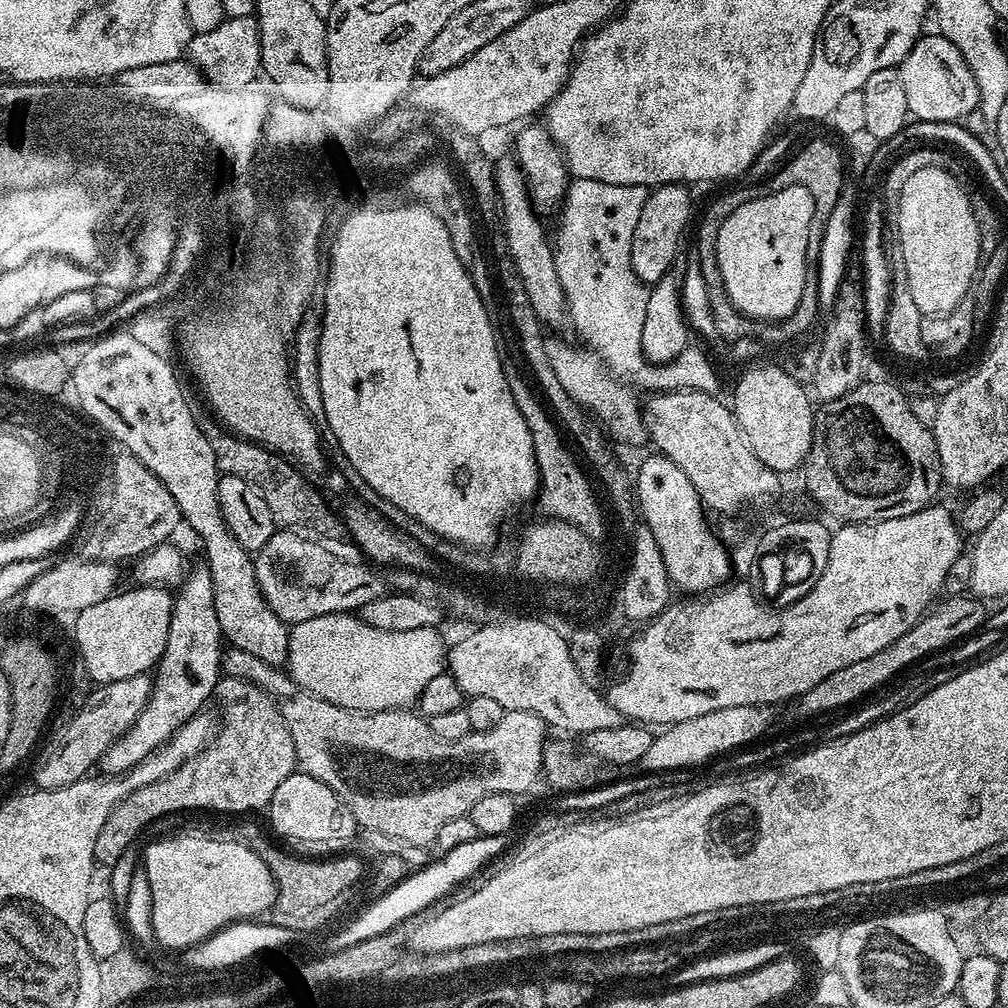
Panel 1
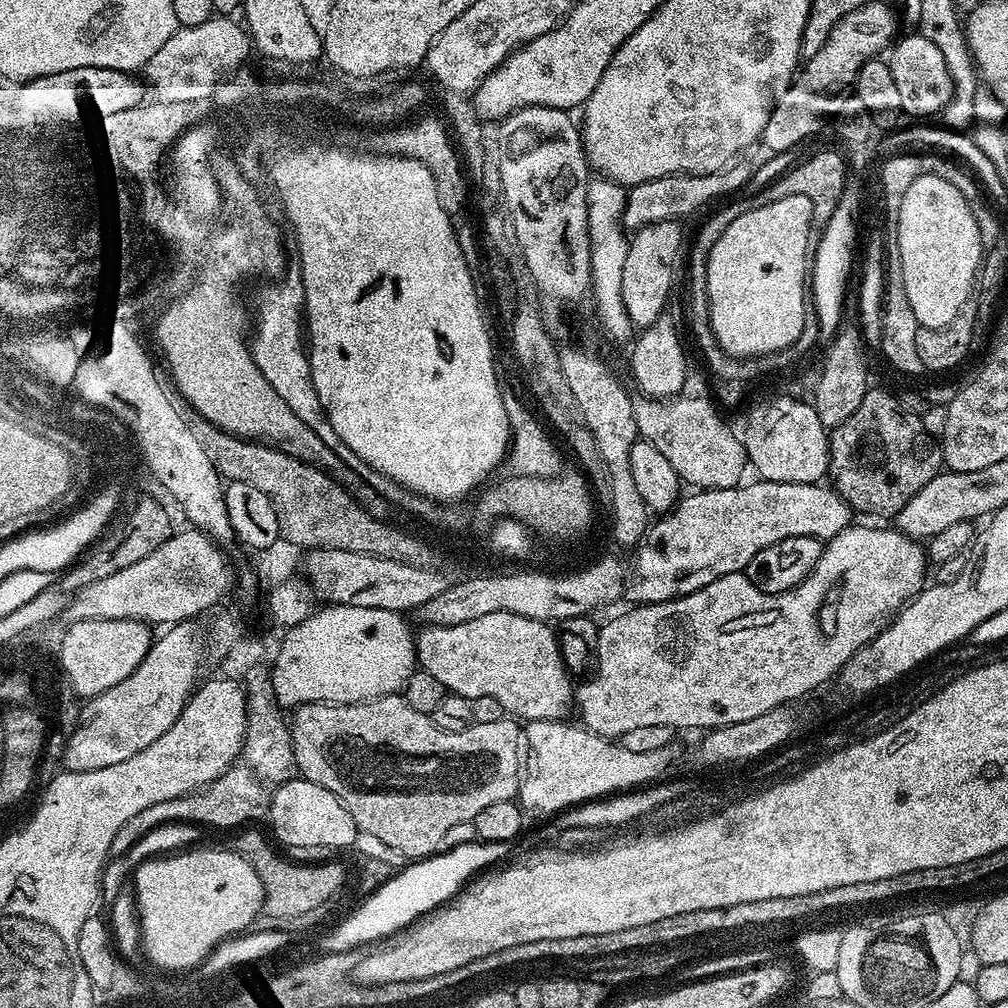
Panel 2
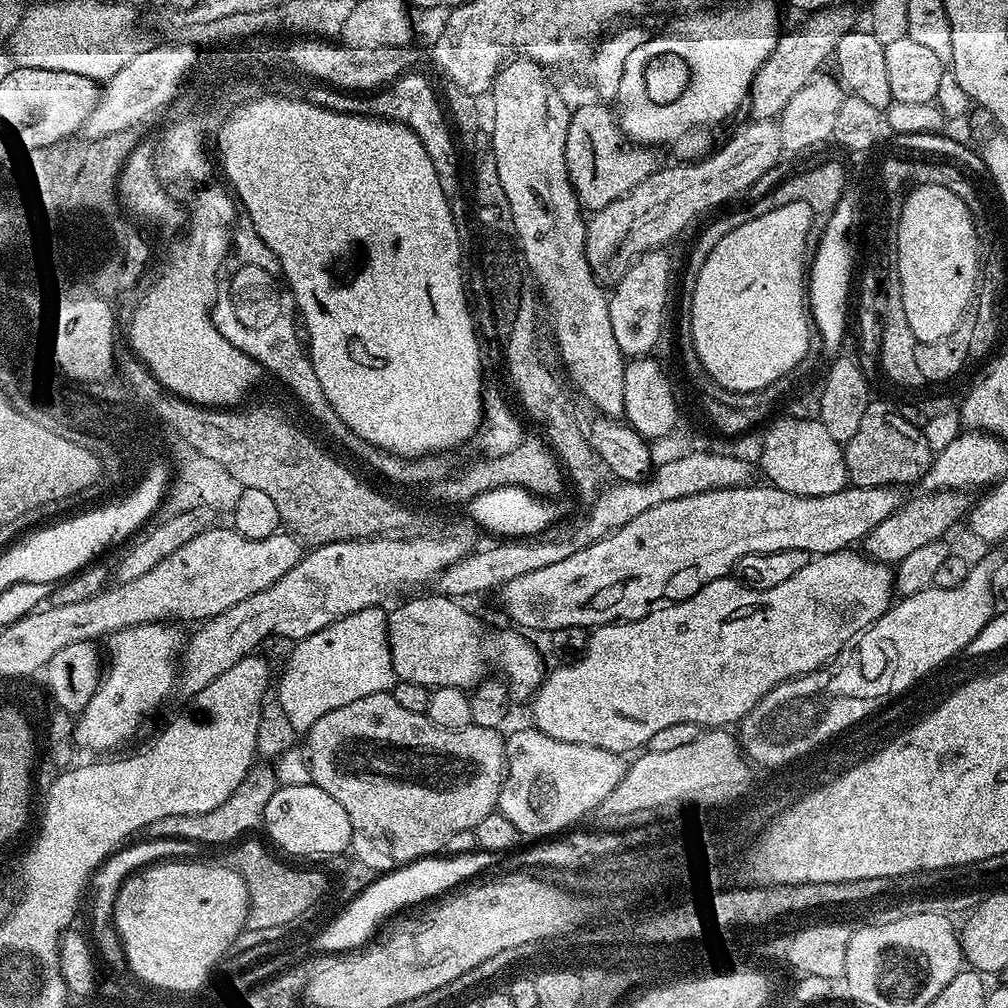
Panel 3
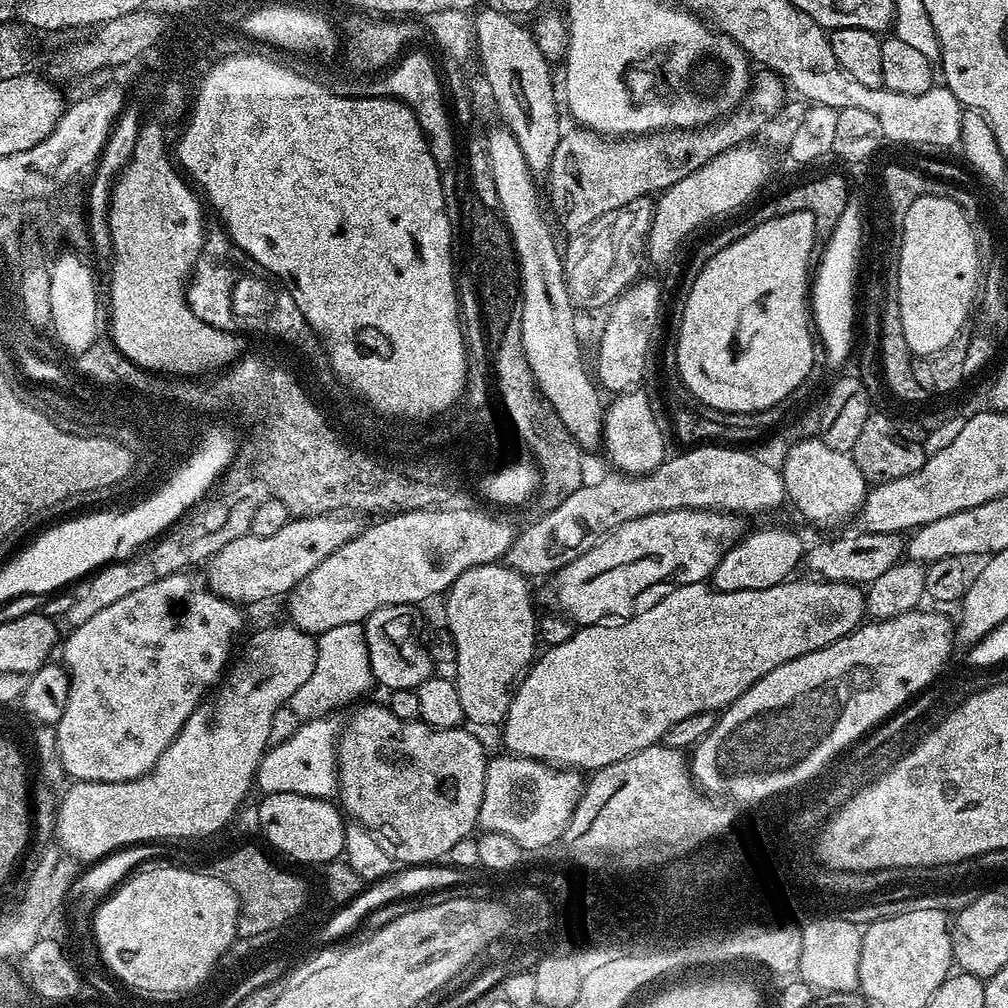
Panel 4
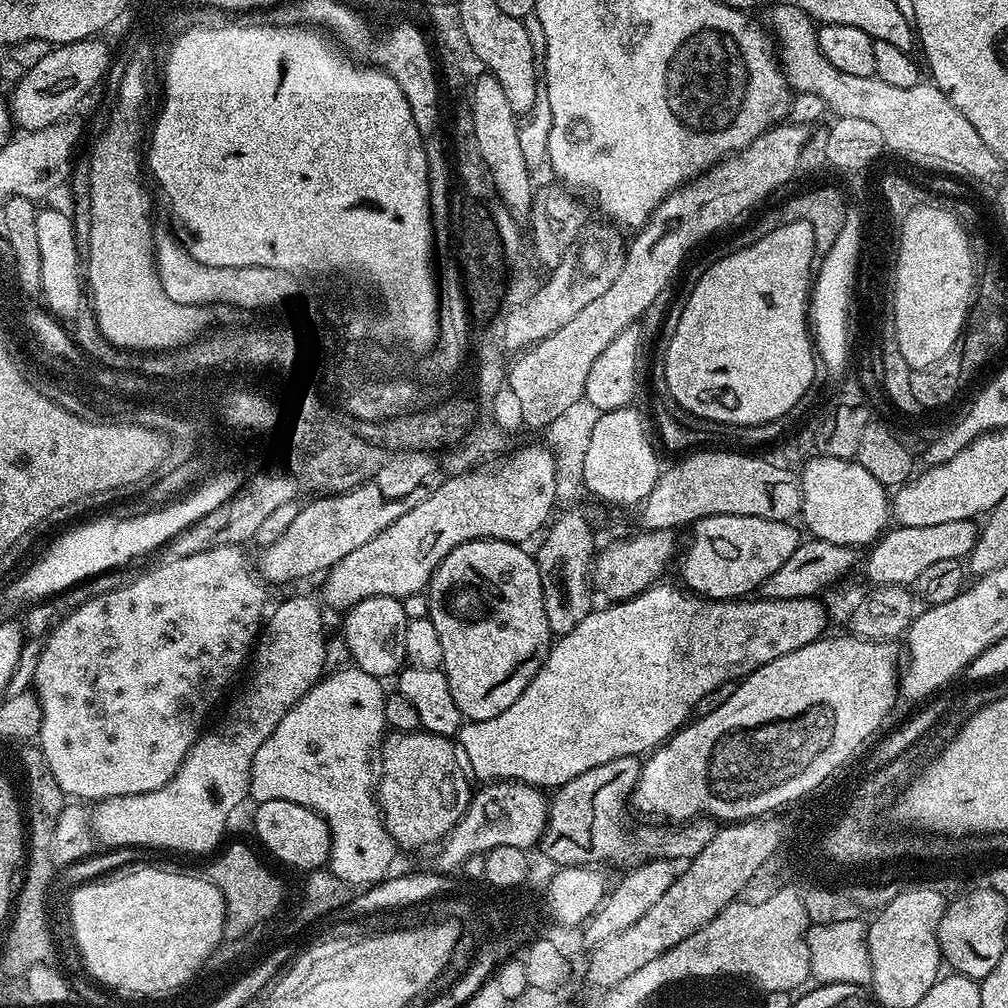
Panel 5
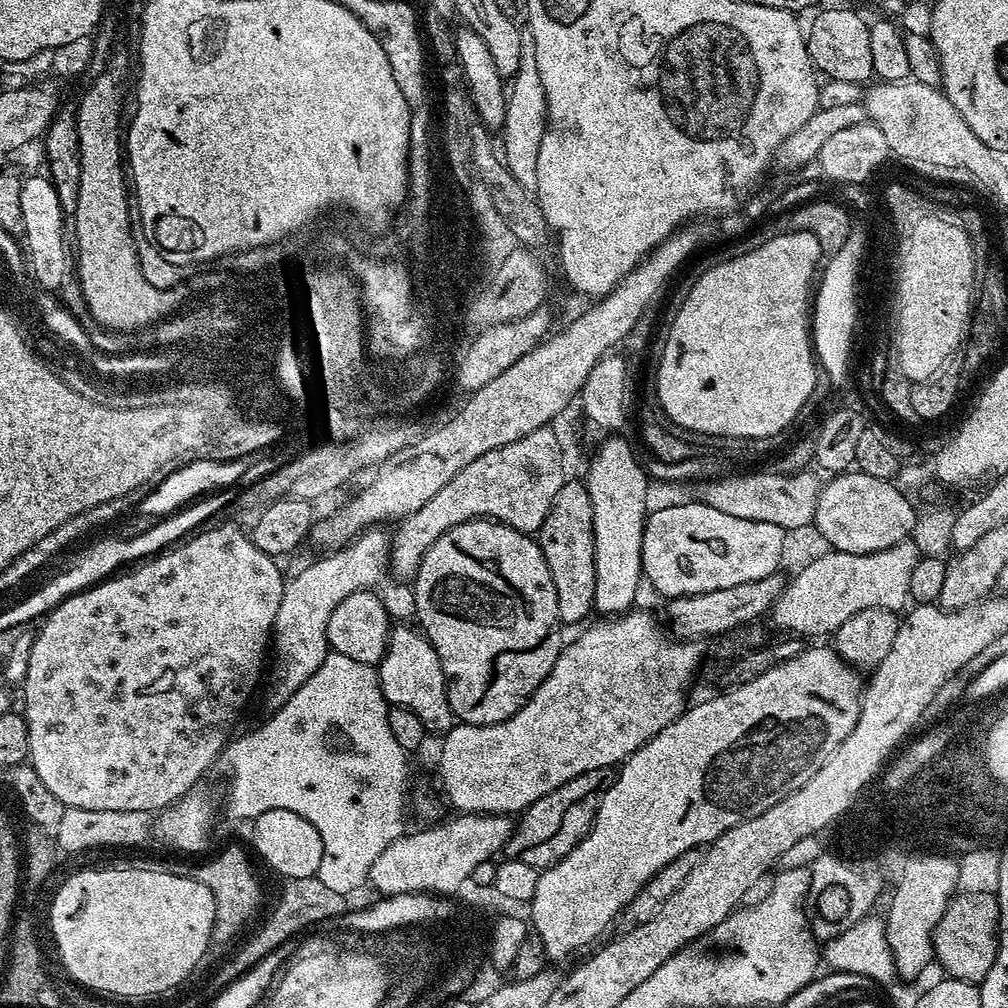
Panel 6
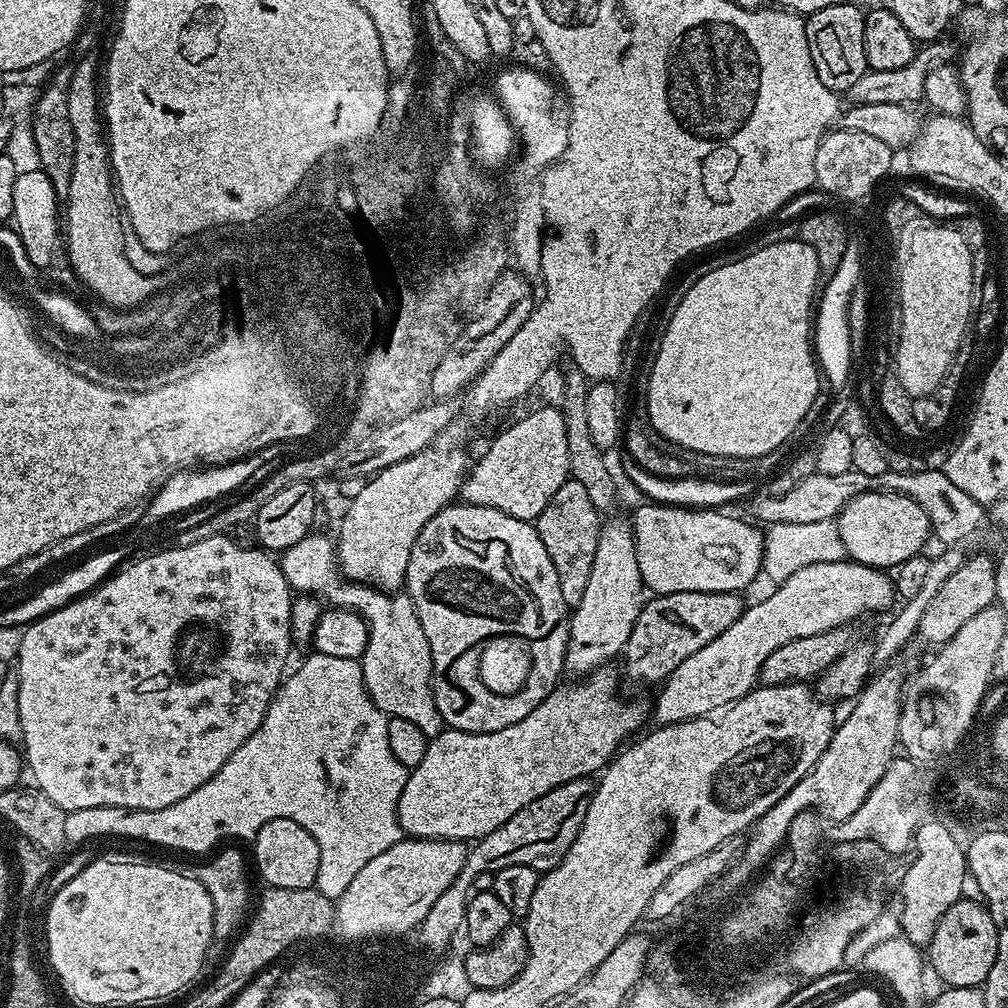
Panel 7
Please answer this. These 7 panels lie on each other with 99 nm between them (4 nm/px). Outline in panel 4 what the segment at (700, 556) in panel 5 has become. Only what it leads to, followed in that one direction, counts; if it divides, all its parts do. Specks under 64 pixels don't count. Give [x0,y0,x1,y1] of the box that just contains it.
[710,528,806,592]

